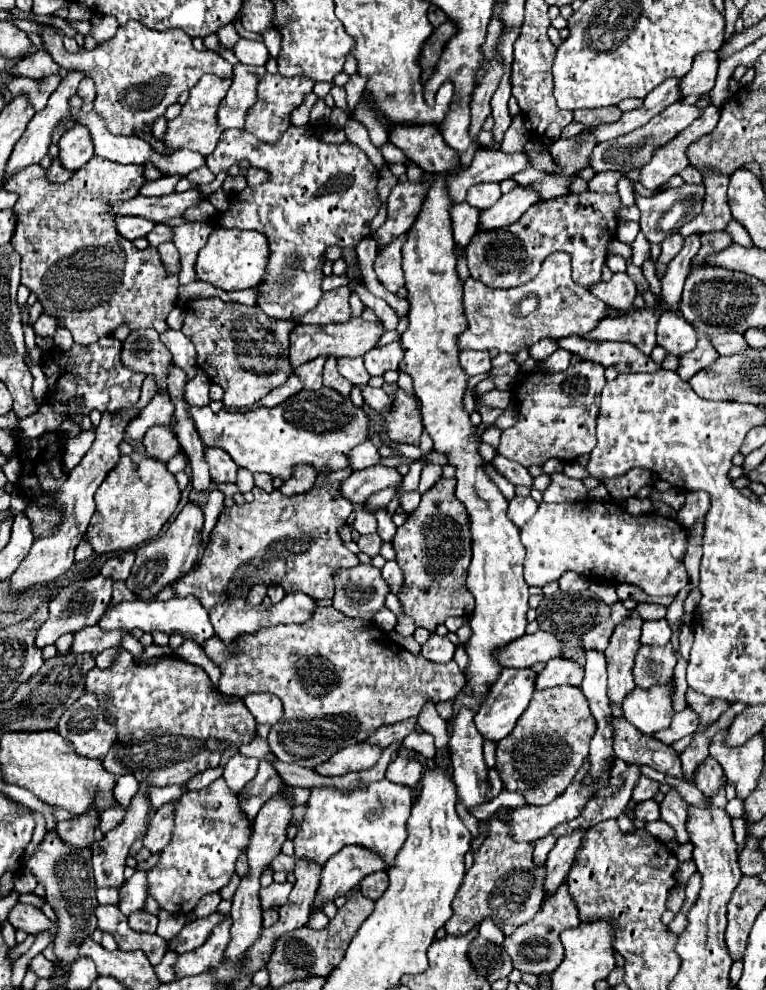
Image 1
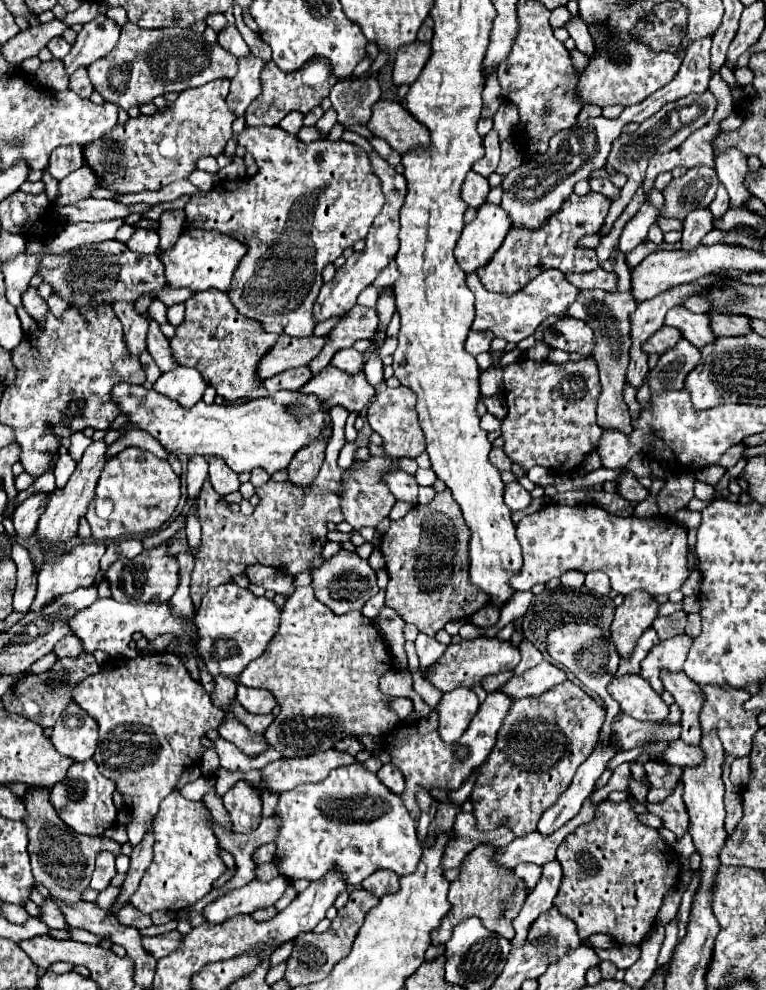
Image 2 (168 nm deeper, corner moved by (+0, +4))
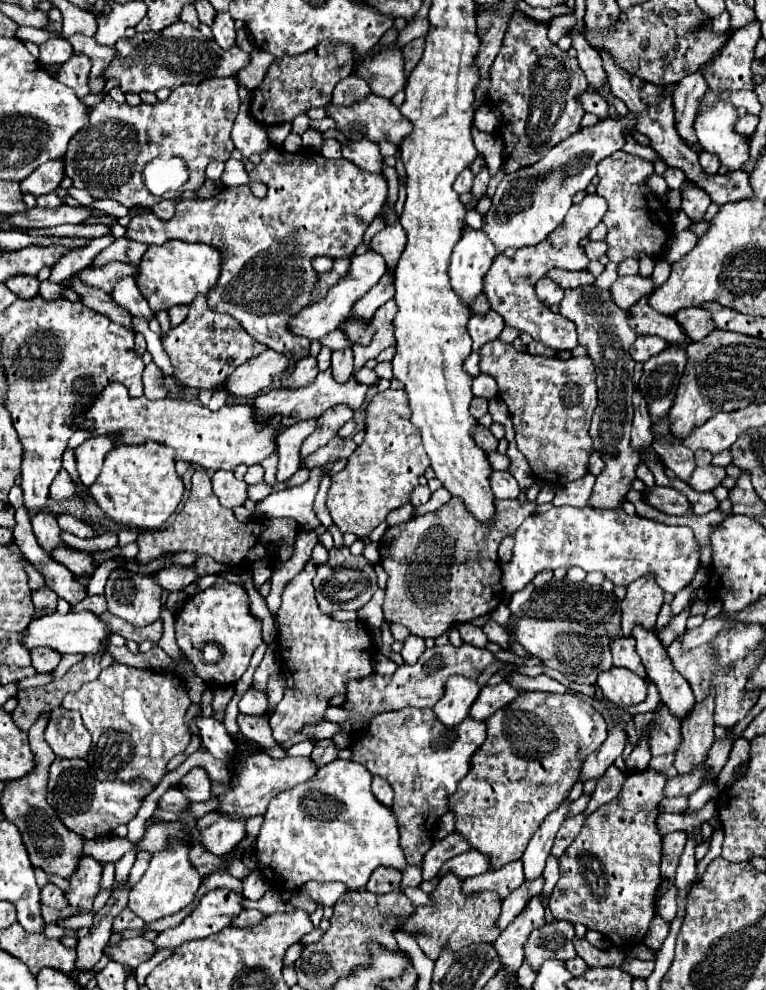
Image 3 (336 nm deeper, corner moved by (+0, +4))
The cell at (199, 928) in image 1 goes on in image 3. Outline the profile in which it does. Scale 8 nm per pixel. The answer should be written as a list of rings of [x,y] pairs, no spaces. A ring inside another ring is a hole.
[[[142,936],[130,938],[130,940],[120,940],[116,944],[106,944],[106,948],[104,948],[104,954],[110,960],[120,962],[130,968],[138,968],[140,962],[150,960],[154,952],[156,952],[154,944],[150,940],[144,940]]]

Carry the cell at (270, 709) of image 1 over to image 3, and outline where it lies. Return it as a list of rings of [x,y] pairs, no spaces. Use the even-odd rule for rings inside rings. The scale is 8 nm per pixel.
[[[254,688],[246,690],[238,702],[240,714],[248,714],[248,716],[262,716],[266,712],[266,706],[268,706],[268,696]]]

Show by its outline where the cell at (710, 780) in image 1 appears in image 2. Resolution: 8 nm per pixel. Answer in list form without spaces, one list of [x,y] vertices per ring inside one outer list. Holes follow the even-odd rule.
[[[674,740],[670,742],[670,748],[662,754],[662,758],[668,764],[676,764],[680,768],[688,768],[688,766],[698,766],[702,764],[702,752],[700,746],[688,746],[682,740]]]

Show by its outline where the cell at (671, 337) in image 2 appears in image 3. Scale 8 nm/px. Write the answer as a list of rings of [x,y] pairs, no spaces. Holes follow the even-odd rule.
[[[638,336],[638,340],[630,346],[630,356],[634,362],[646,362],[654,354],[660,354],[666,346],[668,342],[658,336]]]

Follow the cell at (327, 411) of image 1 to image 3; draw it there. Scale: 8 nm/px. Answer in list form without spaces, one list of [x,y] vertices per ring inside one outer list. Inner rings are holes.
[[[112,382],[108,384],[96,398],[94,404],[90,404],[88,412],[84,412],[82,422],[90,420],[92,426],[88,428],[92,434],[96,436],[104,436],[104,434],[114,434],[116,436],[116,444],[140,444],[146,440],[154,440],[160,444],[166,444],[170,448],[174,448],[176,452],[176,460],[184,460],[190,464],[198,464],[206,470],[234,470],[238,464],[260,464],[266,456],[270,456],[276,450],[276,438],[280,434],[280,418],[272,418],[262,430],[256,430],[256,418],[254,418],[254,408],[252,404],[240,404],[240,406],[224,406],[218,412],[208,410],[202,404],[194,404],[194,402],[186,402],[186,400],[148,400],[144,396],[140,398],[130,398],[128,390],[118,384]]]

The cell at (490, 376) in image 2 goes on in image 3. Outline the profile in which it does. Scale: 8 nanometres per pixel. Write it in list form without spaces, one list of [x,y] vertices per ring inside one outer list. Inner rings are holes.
[[[480,374],[474,378],[472,382],[472,394],[478,396],[478,398],[494,398],[498,394],[498,386],[496,386],[496,380],[492,376],[486,376],[486,374]]]

